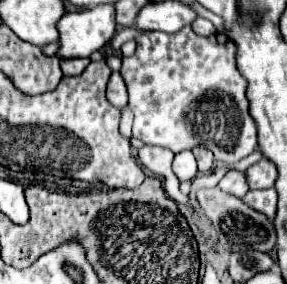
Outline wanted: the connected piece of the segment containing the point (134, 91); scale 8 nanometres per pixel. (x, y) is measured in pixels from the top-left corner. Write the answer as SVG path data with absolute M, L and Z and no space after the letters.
M191 25L189 27L183 27L179 33L173 33L173 35L165 35L165 33L149 33L149 35L137 35L135 37L135 43L137 43L137 49L131 57L121 57L123 59L123 65L121 65L121 77L127 85L127 91L129 91L129 107L135 115L135 123L133 123L133 137L141 139L145 145L157 145L157 147L167 147L171 149L173 153L179 153L179 151L185 151L185 149L193 149L197 145L205 145L213 155L215 155L215 161L221 161L221 163L227 163L227 165L233 165L237 161L241 161L243 157L251 155L255 149L257 149L257 131L255 131L255 123L249 115L249 109L247 109L247 97L245 97L245 79L241 77L241 73L237 71L235 67L235 45L229 37L217 33L217 35L211 35L211 37L201 37L197 35Z

